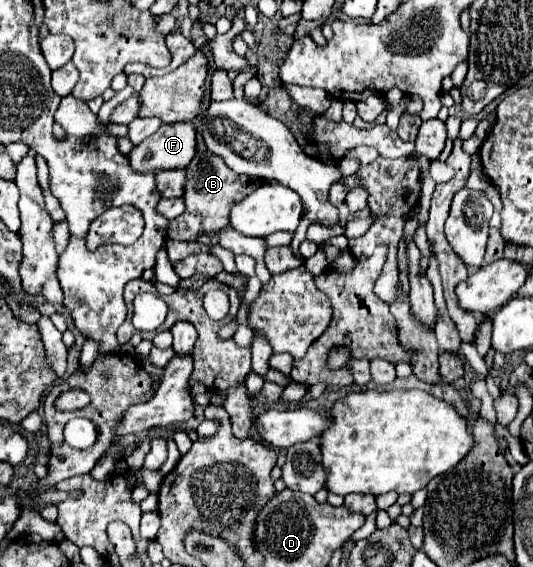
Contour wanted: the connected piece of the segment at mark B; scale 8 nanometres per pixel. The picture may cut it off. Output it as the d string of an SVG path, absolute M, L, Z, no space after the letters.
M197 150L193 162L187 166L187 182L185 182L185 212L169 222L173 240L197 240L201 234L211 234L229 224L229 210L235 202L247 196L253 188L249 188L249 176L241 176L233 172L221 156L209 150Z

